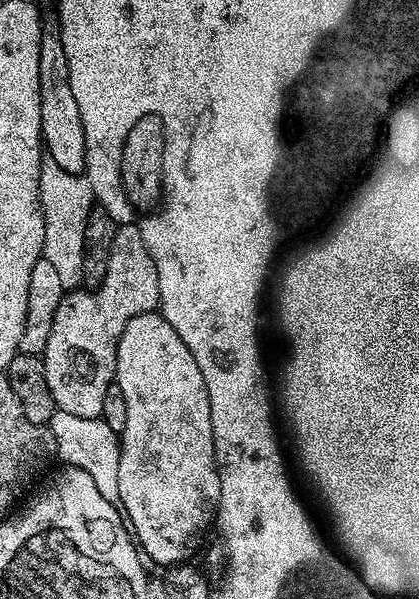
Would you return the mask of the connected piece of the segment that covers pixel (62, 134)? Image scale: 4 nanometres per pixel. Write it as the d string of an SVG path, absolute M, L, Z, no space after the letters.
M46 20L41 27L39 43L39 119L41 120L41 143L44 152L63 171L81 175L85 172L87 139L83 139L83 119L75 95L71 91L70 72L67 71L67 53L63 51L61 27L56 20Z

